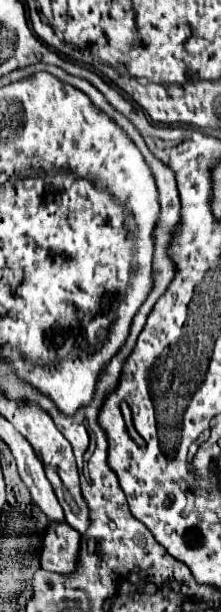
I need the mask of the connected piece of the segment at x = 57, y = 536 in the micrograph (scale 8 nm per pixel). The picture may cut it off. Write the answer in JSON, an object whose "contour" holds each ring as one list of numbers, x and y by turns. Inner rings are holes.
{"contour":[[49,524,43,550,41,550,41,568,57,574,71,574,79,564,81,534,75,532,69,524]]}

